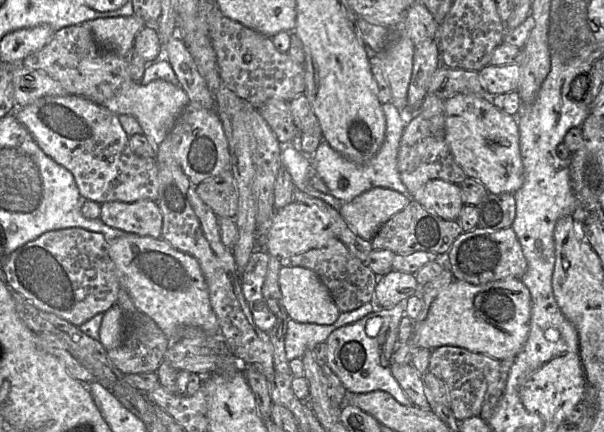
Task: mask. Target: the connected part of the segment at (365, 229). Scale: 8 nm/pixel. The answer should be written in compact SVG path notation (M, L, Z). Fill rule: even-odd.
M375 187L358 195L350 202L342 203L338 212L358 236L371 241L380 228L391 217L402 211L411 200L412 198L410 196L405 196L397 191Z

